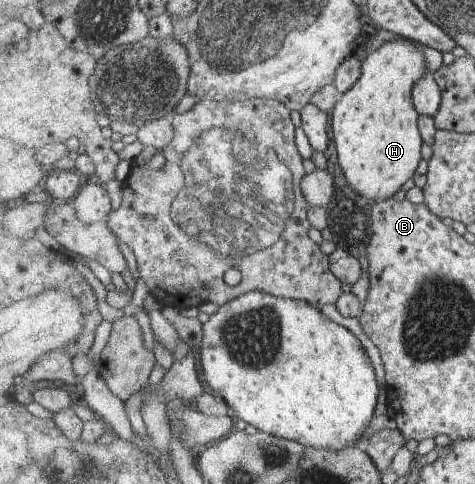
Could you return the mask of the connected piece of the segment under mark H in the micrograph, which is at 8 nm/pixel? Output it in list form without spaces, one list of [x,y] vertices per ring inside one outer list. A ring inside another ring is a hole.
[[[406,38],[389,41],[363,61],[360,81],[347,93],[339,96],[332,112],[332,130],[338,151],[338,163],[350,187],[359,195],[376,201],[391,199],[405,181],[412,179],[421,163],[423,137],[420,133],[420,114],[415,108],[414,86],[427,76],[427,61],[423,51]]]

